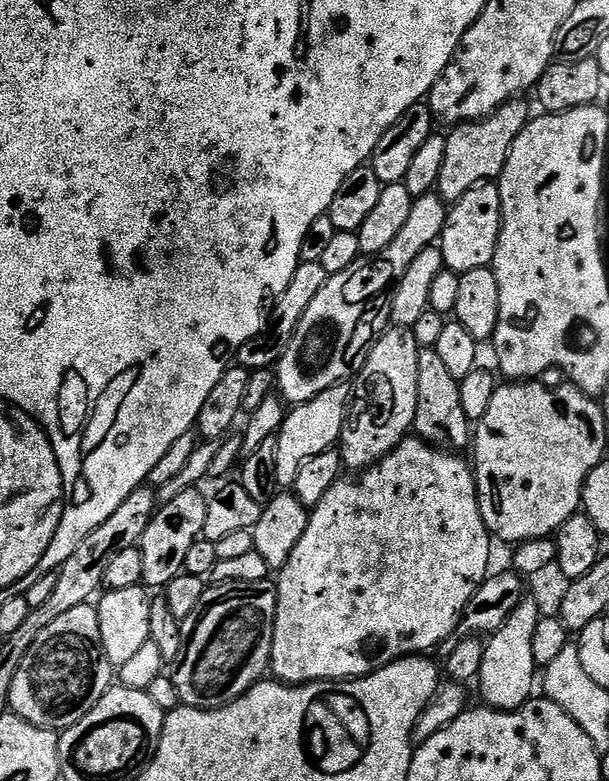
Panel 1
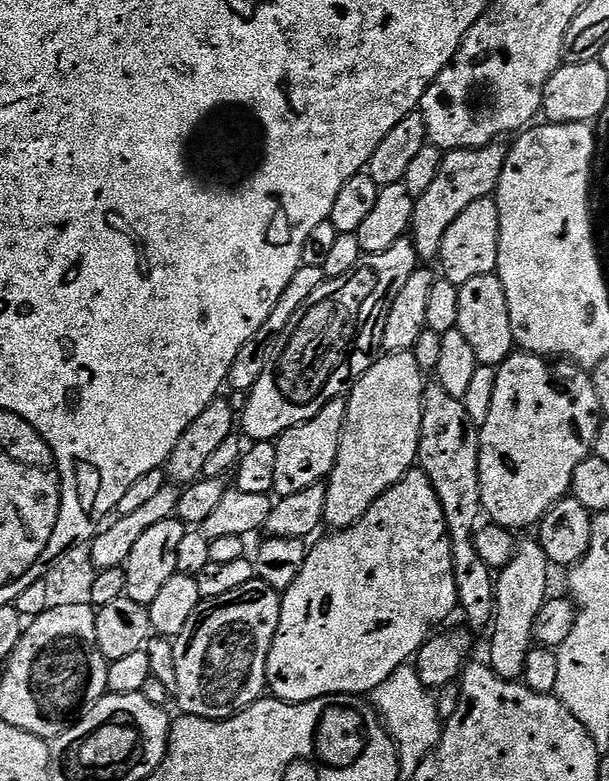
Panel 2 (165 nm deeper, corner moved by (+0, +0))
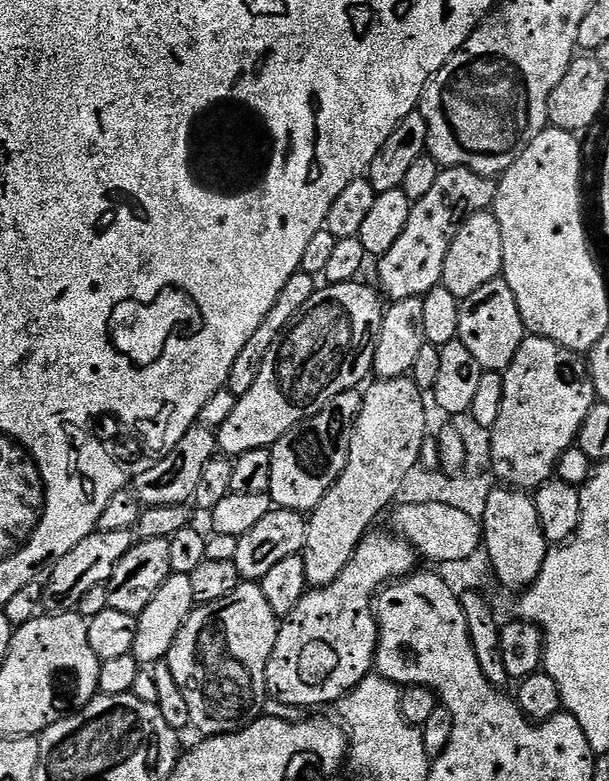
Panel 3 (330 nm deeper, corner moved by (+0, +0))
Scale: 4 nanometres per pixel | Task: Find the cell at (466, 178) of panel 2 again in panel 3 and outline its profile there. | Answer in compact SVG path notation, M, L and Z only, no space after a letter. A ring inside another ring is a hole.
M441 167L440 173L438 174L438 178L434 181L434 187L430 189L427 194L423 196L423 198L418 198L412 206L410 210L410 218L406 218L406 230L402 230L402 234L398 237L398 242L394 242L394 246L390 246L390 250L386 250L386 254L384 256L379 257L378 264L380 264L380 284L378 283L378 288L381 293L389 301L395 302L397 300L405 300L406 298L422 298L426 295L430 290L434 290L435 288L441 287L442 284L442 266L446 262L446 254L450 250L450 246L454 242L454 238L458 234L458 230L460 227L466 223L467 220L470 219L474 214L478 214L479 212L489 211L495 205L496 202L496 185L497 181L493 179L491 176L483 176L482 174L478 174L474 170L466 170L465 168L446 168Z

